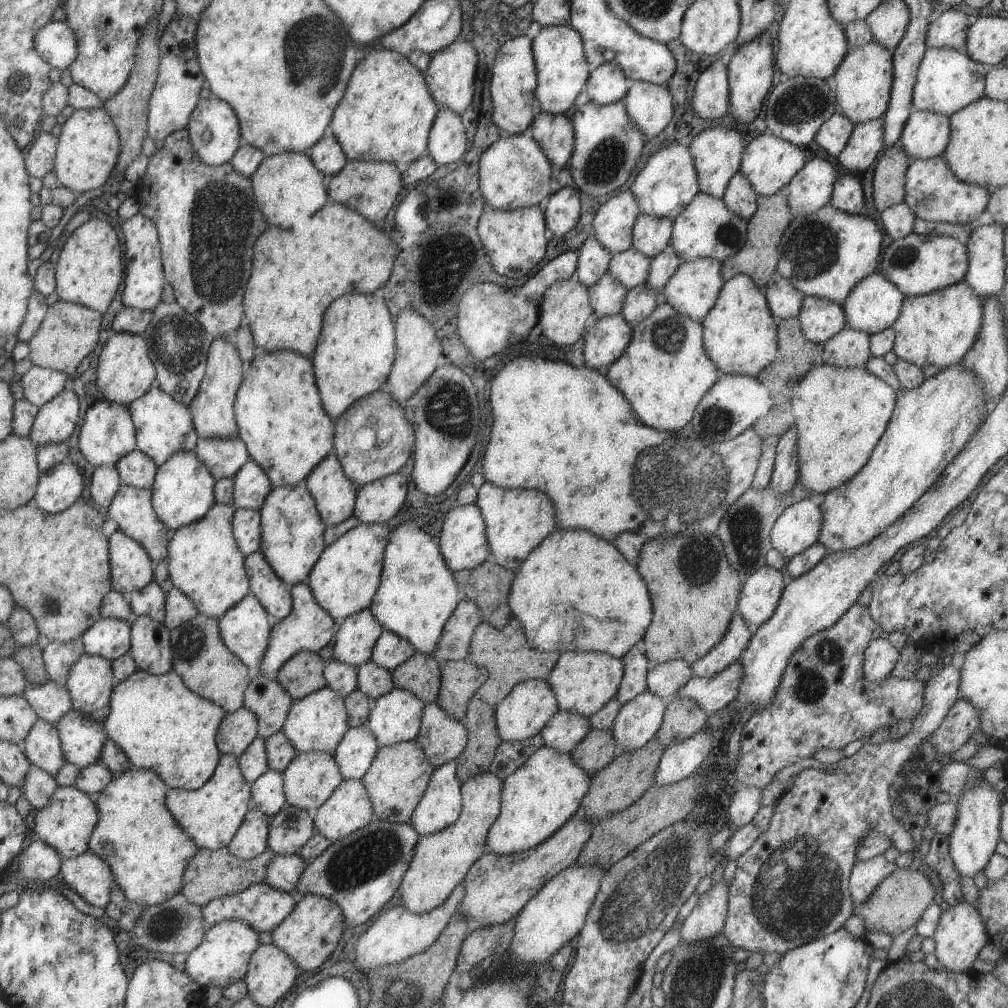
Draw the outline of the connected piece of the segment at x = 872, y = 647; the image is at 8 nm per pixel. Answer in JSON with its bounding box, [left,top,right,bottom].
[862,635,898,682]

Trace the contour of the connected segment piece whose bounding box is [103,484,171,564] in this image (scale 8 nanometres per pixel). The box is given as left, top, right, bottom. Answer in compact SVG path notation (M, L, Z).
M125 484L119 485L108 508L103 513L105 517L115 520L123 534L138 542L145 549L153 564L157 564L167 556L167 543L171 530L156 517L151 504L150 489L140 489Z

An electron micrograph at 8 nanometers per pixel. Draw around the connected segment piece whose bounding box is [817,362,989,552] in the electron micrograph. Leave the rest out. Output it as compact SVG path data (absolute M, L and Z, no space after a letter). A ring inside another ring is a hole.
M961 362L939 369L937 374L924 378L915 388L900 388L896 392L891 418L867 462L849 480L832 488L817 500L822 514L819 544L827 547L829 552L849 550L869 542L903 516L921 494L939 478L943 469L982 425L989 407L986 406L983 396L978 378L969 369L964 369Z

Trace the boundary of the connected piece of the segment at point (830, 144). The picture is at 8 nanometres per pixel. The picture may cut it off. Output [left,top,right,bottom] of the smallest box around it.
[814,113,854,158]

